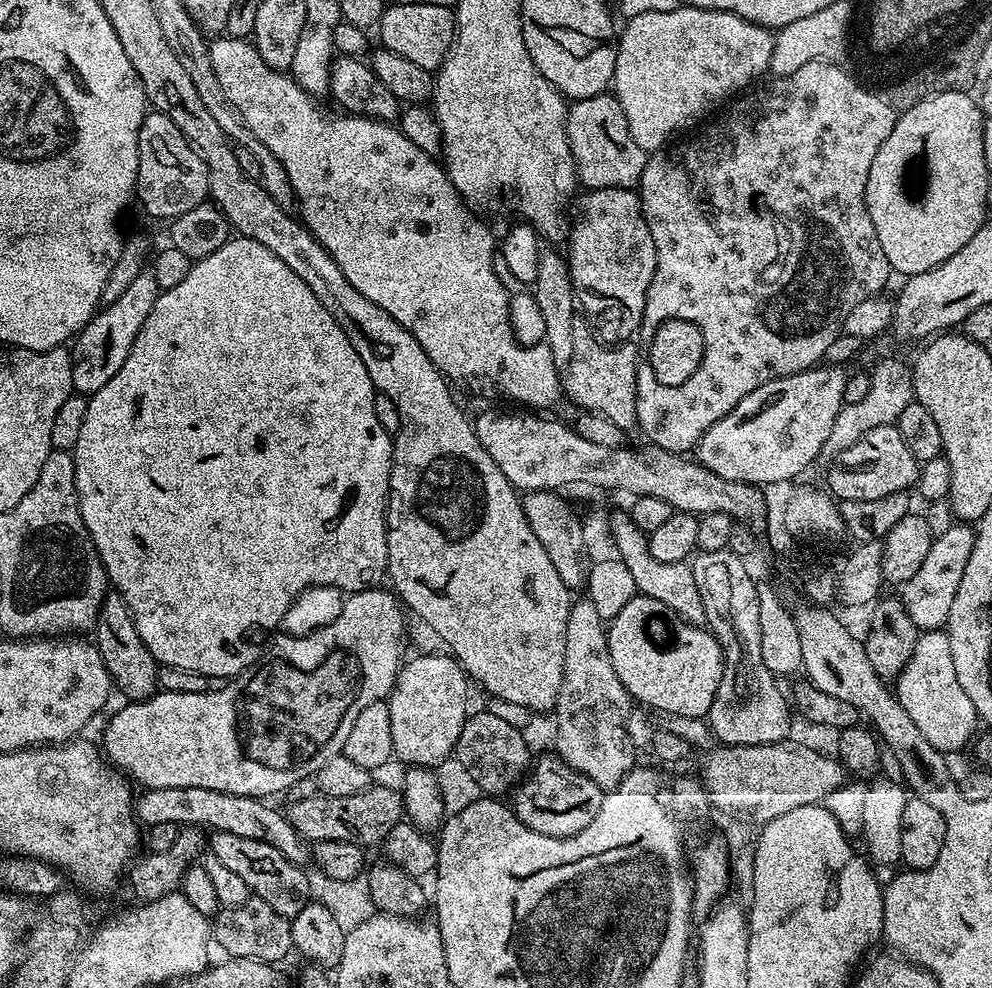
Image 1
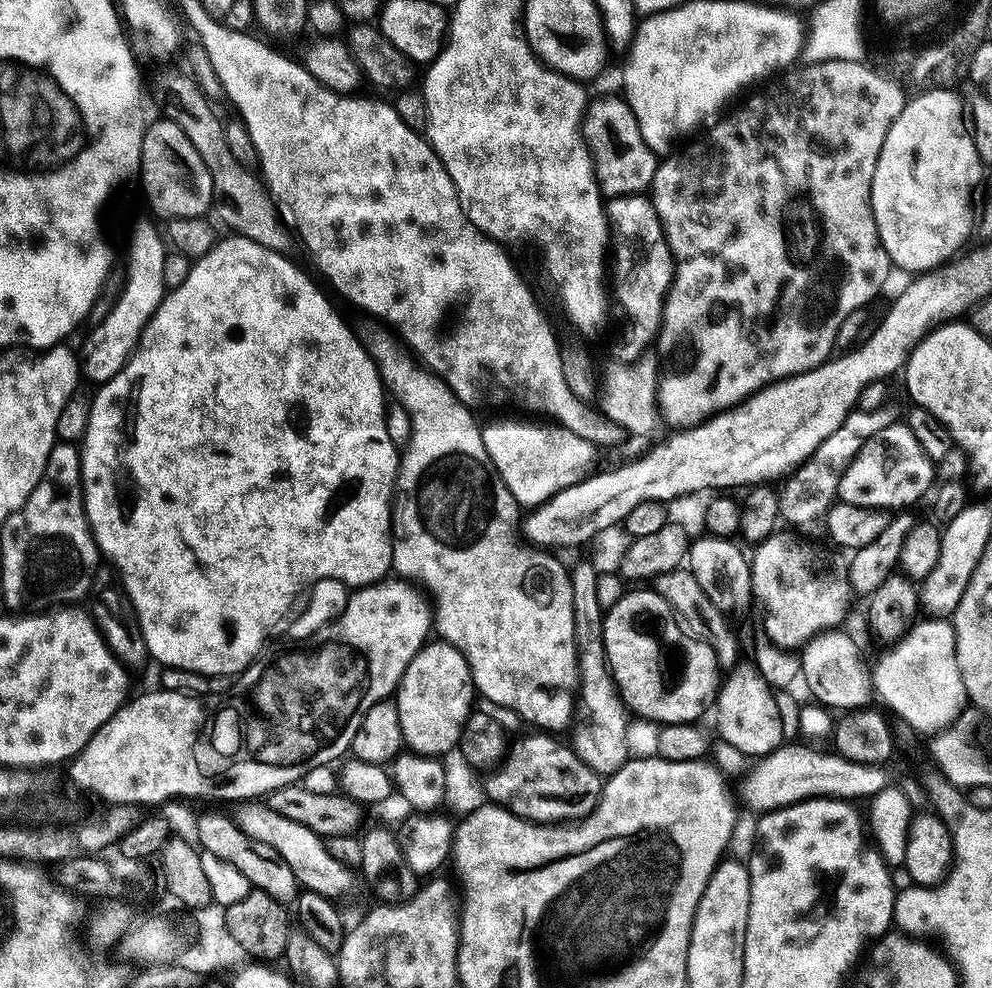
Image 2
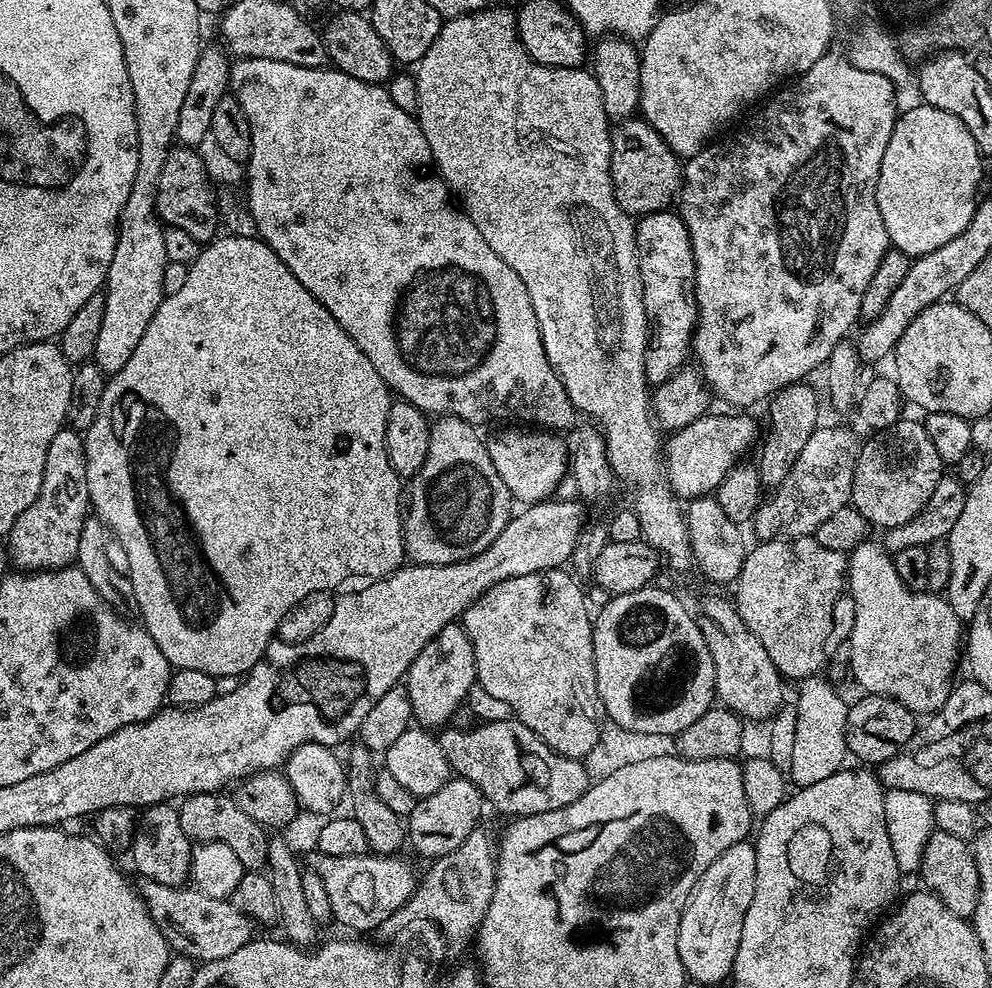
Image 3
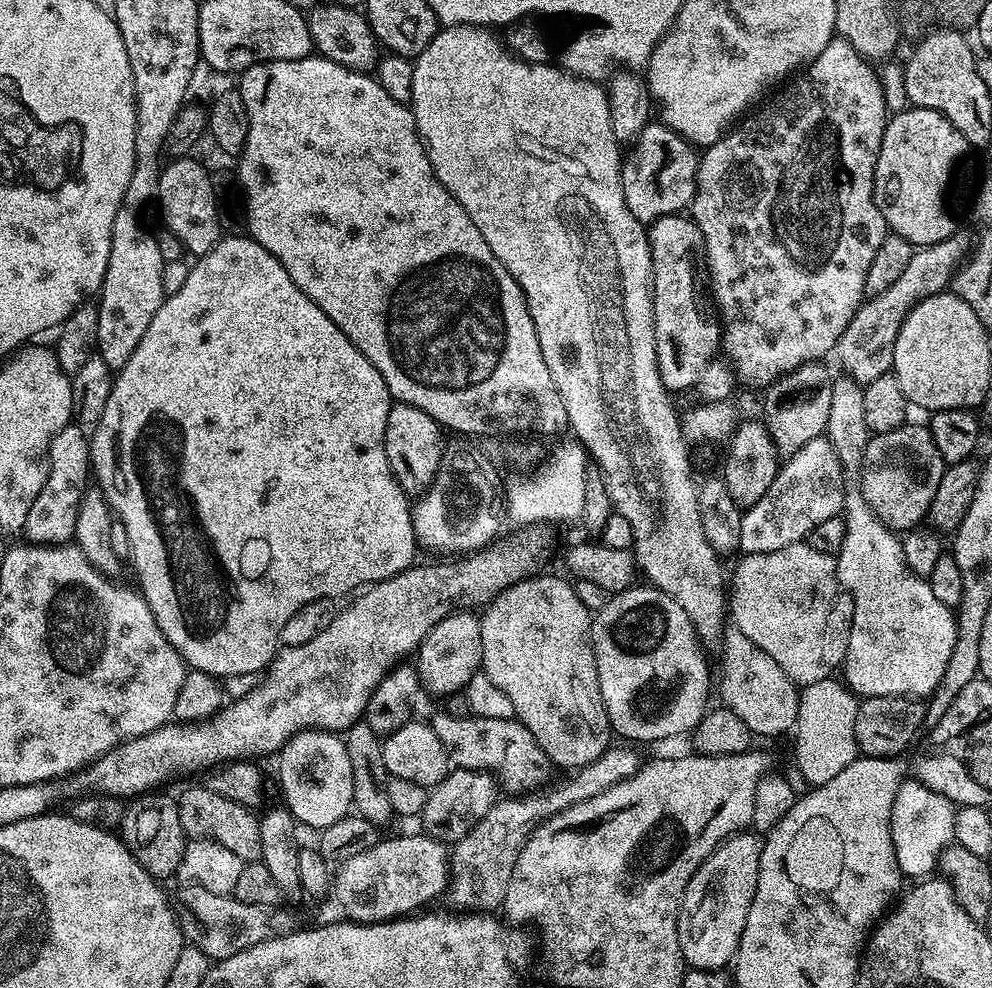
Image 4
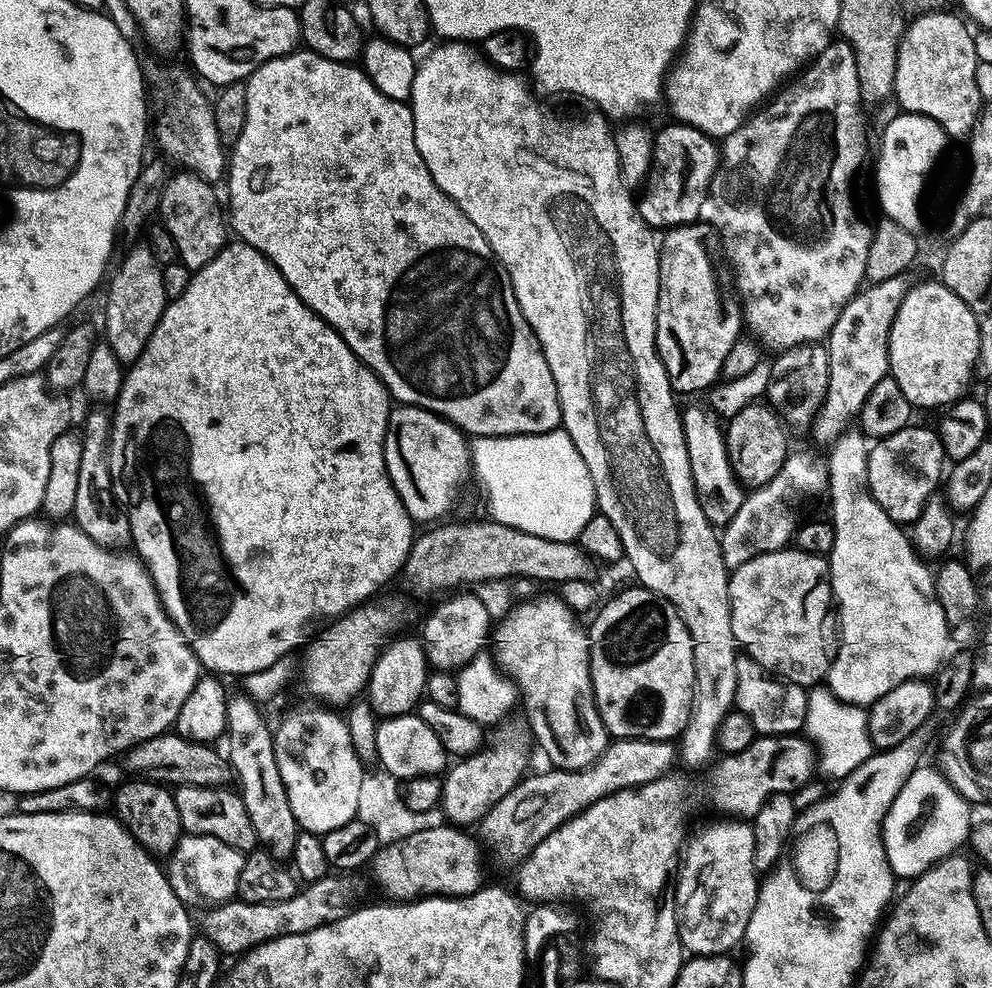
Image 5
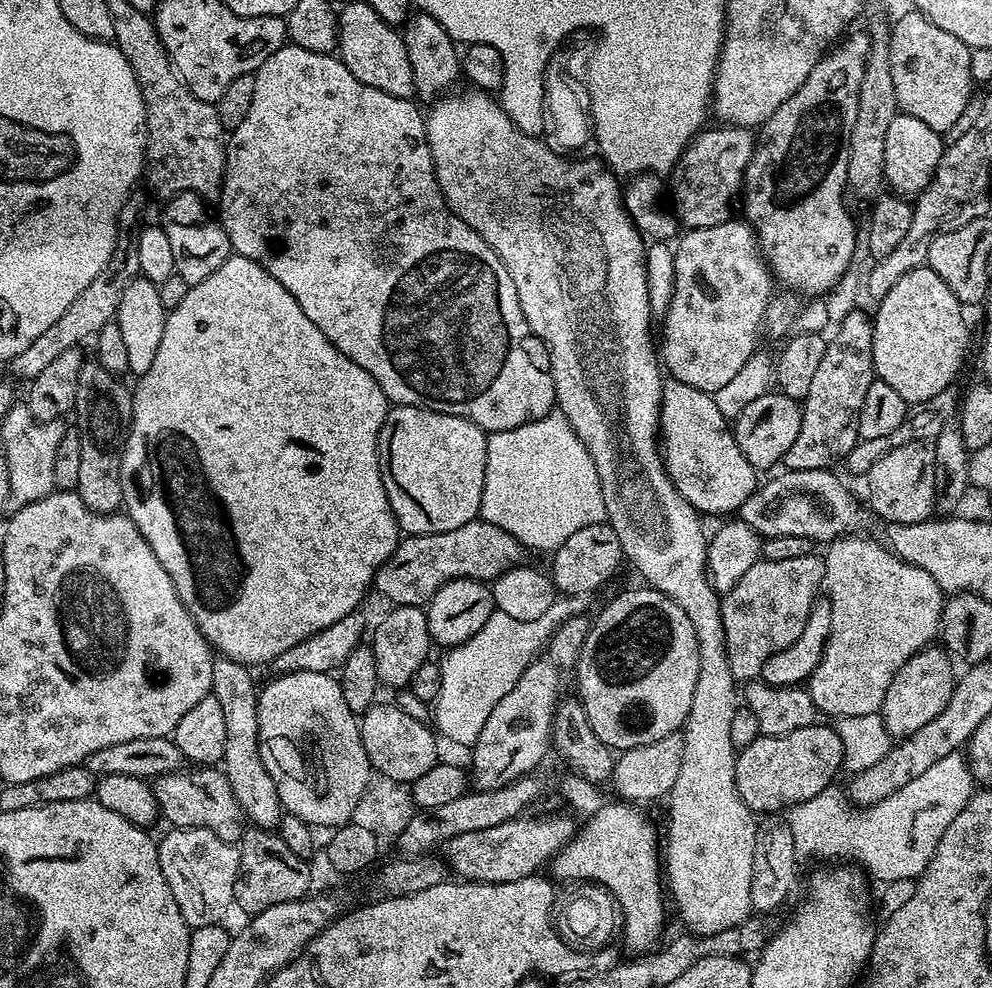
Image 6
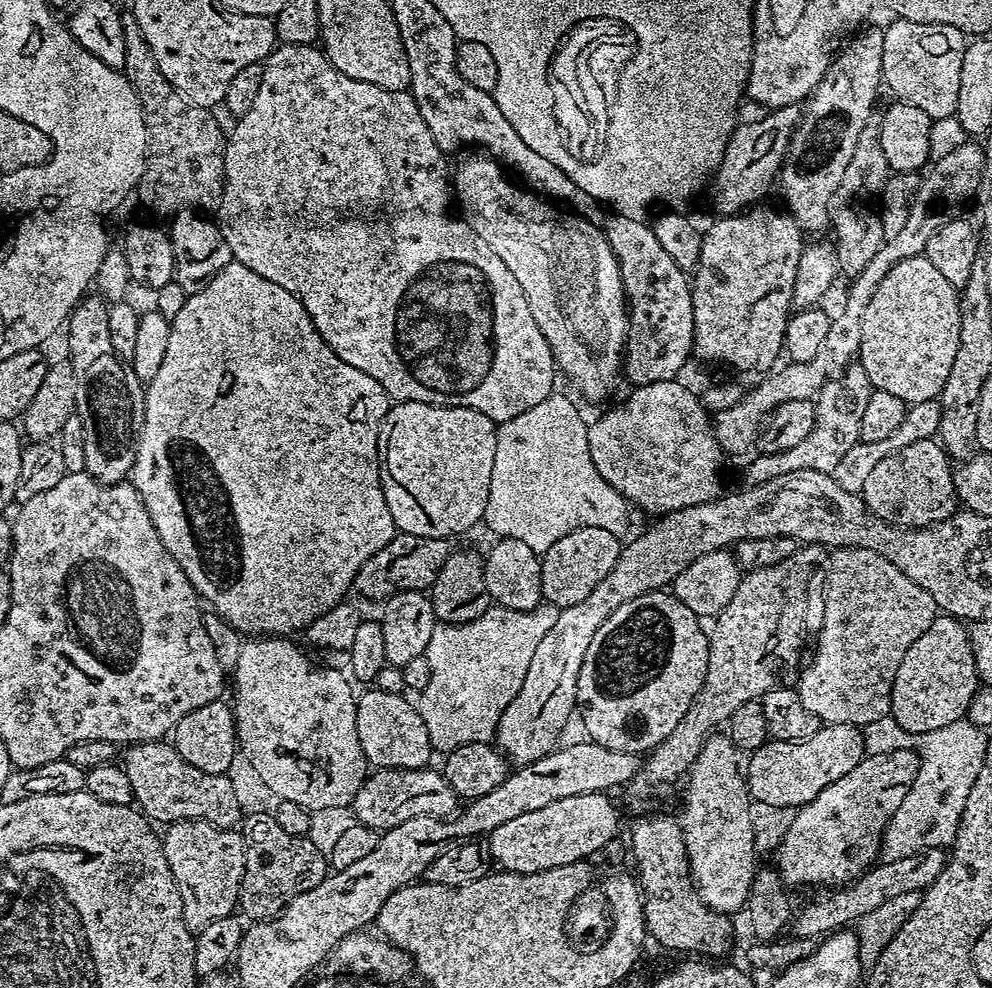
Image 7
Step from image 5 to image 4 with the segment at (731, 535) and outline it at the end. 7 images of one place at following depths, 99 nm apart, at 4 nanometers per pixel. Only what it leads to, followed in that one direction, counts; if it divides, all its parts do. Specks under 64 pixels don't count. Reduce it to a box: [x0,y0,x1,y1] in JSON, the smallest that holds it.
[740,435,846,556]

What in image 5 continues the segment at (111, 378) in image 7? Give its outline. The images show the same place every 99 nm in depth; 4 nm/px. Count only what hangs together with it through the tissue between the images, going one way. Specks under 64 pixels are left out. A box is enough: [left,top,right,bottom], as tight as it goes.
[71,406,130,546]

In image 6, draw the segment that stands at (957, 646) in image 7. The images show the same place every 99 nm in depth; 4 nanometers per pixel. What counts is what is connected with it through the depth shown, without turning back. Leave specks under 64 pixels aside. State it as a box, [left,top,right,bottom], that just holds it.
[879,646,954,738]

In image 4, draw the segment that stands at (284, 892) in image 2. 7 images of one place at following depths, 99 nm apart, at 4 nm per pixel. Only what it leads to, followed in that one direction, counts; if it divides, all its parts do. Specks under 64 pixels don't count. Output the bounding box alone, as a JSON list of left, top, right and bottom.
[176,786,262,862]

